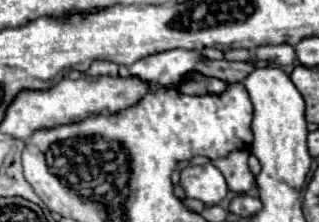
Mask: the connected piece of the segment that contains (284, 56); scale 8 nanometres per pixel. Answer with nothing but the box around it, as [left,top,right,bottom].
[256,45,296,65]

